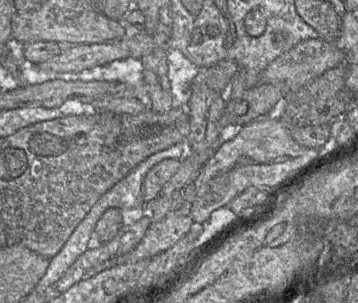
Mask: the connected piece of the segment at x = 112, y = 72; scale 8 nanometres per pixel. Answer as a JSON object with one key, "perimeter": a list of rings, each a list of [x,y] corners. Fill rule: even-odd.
{"perimeter":[[[128,57],[115,60],[108,64],[94,66],[78,73],[68,73],[60,80],[120,82],[128,85],[146,109],[152,109],[152,100],[147,91],[143,77],[143,62],[141,58]]]}

